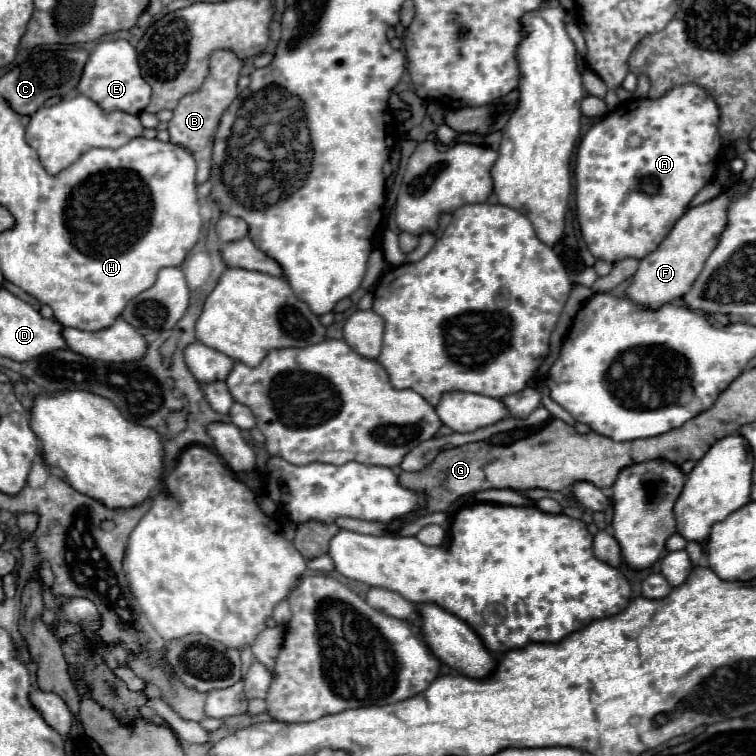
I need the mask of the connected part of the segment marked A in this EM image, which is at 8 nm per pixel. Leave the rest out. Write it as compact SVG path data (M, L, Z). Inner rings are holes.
M682 84L656 100L630 100L630 106L610 112L586 132L578 146L574 166L576 210L582 238L596 260L610 264L624 258L642 260L660 246L692 198L716 172L720 152L718 122L720 108L716 100L702 86Z

